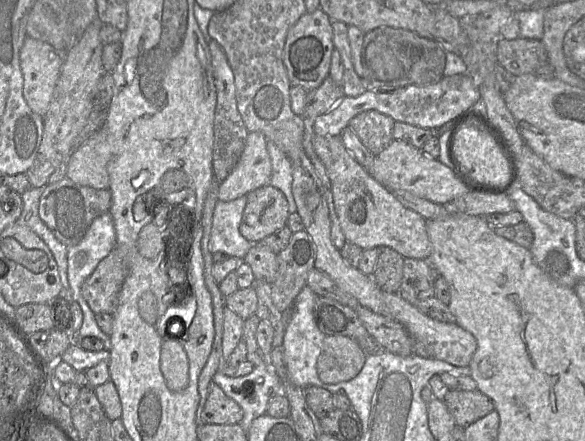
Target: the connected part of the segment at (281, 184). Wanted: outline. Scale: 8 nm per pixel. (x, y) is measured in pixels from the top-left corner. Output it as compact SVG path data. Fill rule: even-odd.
M273 141L267 142L267 150L271 159L272 174L269 186L279 189L288 202L288 211L297 212L297 206L292 193L292 165L289 158Z

